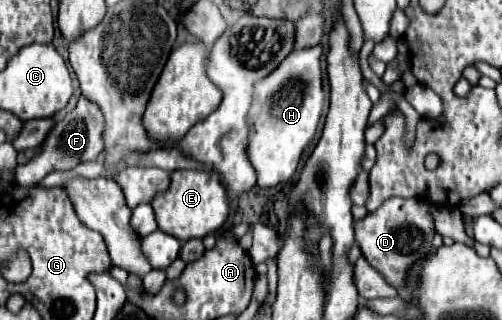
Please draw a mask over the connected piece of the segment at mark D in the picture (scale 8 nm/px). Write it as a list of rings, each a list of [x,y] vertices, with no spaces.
[[[390,197],[376,211],[368,213],[362,221],[356,221],[354,231],[356,231],[356,241],[362,247],[362,255],[394,287],[402,285],[408,267],[416,259],[422,259],[426,255],[434,253],[434,247],[432,247],[432,237],[434,237],[432,215],[418,199]]]

